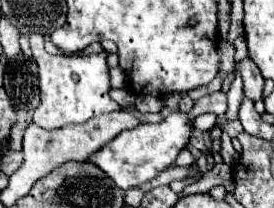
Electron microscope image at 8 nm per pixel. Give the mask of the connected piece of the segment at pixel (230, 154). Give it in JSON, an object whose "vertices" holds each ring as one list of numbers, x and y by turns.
{"vertices":[[223,133,221,136,221,150,220,150,223,162,228,165,232,165,240,158,240,154,234,149,231,138]]}

